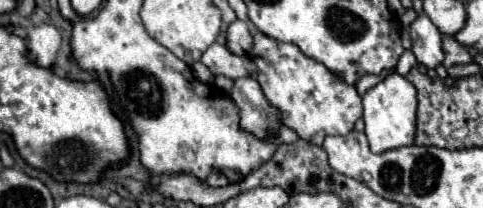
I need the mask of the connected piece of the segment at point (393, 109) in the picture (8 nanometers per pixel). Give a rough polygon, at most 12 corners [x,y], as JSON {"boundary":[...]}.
{"boundary":[[397,72],[363,96],[371,152],[415,142],[415,86]]}

